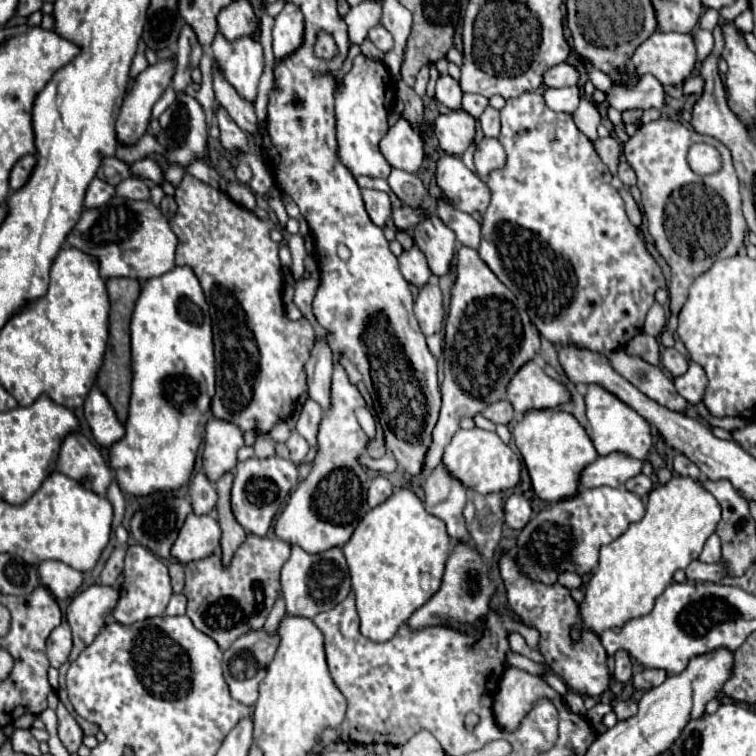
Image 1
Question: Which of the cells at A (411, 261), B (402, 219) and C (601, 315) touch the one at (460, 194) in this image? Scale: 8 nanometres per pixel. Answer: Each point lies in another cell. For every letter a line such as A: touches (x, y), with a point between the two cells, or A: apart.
A: apart
B: apart
C: touches (490, 196)

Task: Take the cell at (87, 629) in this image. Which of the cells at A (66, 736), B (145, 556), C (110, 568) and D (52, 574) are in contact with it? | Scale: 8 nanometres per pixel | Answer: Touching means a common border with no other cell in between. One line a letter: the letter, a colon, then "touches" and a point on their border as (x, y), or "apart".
A: touches (73, 717)
B: touches (117, 600)
C: touches (106, 584)
D: touches (75, 594)

